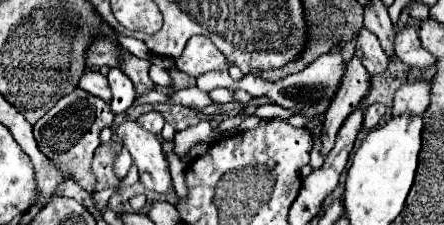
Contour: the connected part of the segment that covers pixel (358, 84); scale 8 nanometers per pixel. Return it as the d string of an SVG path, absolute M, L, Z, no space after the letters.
M353 54L353 58L347 62L345 80L341 80L341 92L337 92L337 98L333 98L333 104L329 104L329 112L325 114L323 148L321 148L323 156L333 148L335 134L339 132L341 124L347 120L347 116L353 110L361 106L369 90L371 90L371 76L369 72L365 72L365 66L361 64L361 56Z

